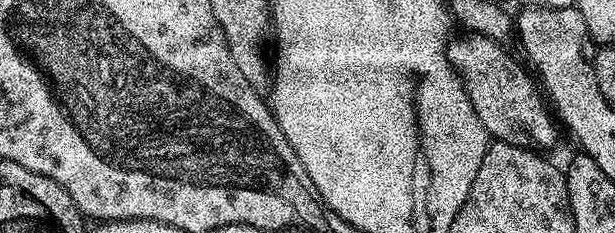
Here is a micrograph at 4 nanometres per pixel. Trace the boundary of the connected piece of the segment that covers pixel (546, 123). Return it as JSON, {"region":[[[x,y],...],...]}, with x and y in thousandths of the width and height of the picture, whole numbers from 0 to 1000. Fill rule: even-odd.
{"region":[[[759,137],[751,155],[740,155],[727,189],[725,245],[751,343],[792,575],[803,605],[833,614],[847,639],[889,648],[898,635],[907,605],[907,562],[888,476],[891,451],[870,335],[855,318],[854,288],[828,227],[821,189],[810,189],[780,142]]]}

